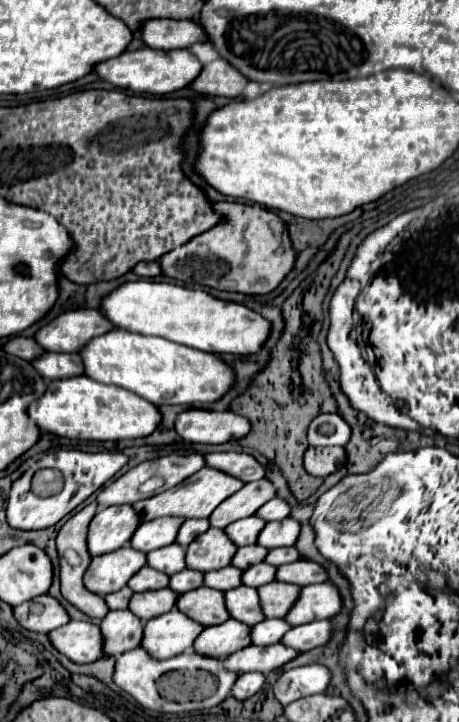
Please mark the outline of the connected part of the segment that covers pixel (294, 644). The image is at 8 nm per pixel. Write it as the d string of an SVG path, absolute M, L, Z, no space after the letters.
M317 620L311 624L291 628L279 642L287 648L297 650L297 652L307 652L311 648L327 644L331 632L333 632L333 628L331 628L329 620Z

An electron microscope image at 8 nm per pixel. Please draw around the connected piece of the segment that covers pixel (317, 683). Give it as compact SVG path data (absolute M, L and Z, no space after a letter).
M319 664L301 666L301 668L293 668L289 672L283 672L279 676L277 684L273 686L273 694L279 704L287 706L293 700L325 692L329 680L331 680L331 674L327 672L327 668L323 668Z

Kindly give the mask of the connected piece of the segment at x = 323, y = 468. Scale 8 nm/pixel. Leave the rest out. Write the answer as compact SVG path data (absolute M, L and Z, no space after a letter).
M309 448L303 456L303 466L311 476L333 474L343 464L343 448Z

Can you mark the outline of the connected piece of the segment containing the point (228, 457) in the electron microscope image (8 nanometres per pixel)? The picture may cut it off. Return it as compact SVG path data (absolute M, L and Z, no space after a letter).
M221 452L221 454L205 454L205 466L213 470L221 470L225 474L231 474L233 478L241 480L243 484L261 480L265 476L263 466L249 454L239 452Z

